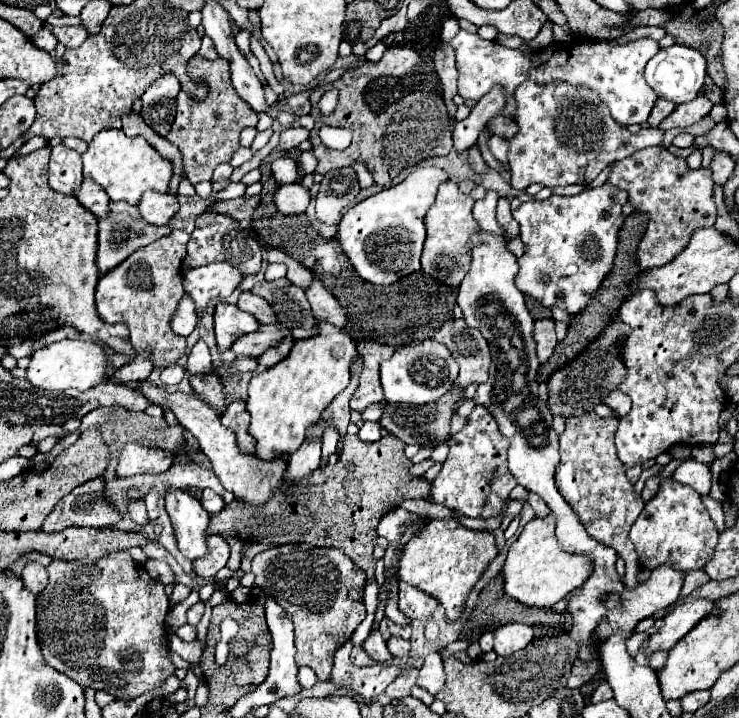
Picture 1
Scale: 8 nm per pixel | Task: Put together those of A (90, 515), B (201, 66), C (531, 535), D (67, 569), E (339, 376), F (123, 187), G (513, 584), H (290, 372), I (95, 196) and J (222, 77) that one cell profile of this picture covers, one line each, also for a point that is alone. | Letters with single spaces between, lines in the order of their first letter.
A
B J
C G
D
E H
F
I

